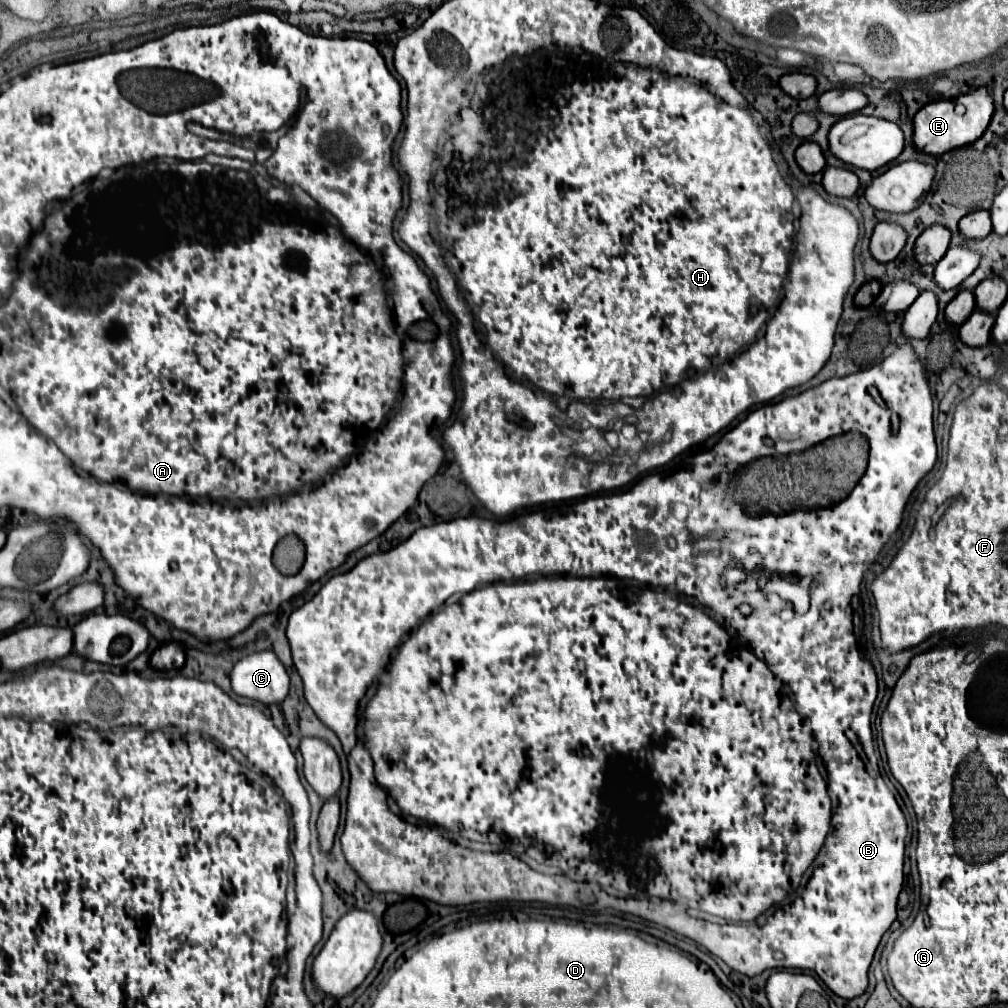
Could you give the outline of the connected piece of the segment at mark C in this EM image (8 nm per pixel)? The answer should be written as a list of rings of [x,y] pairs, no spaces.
[[[273,650],[243,656],[231,672],[235,694],[265,704],[281,704],[289,692],[289,674]]]

